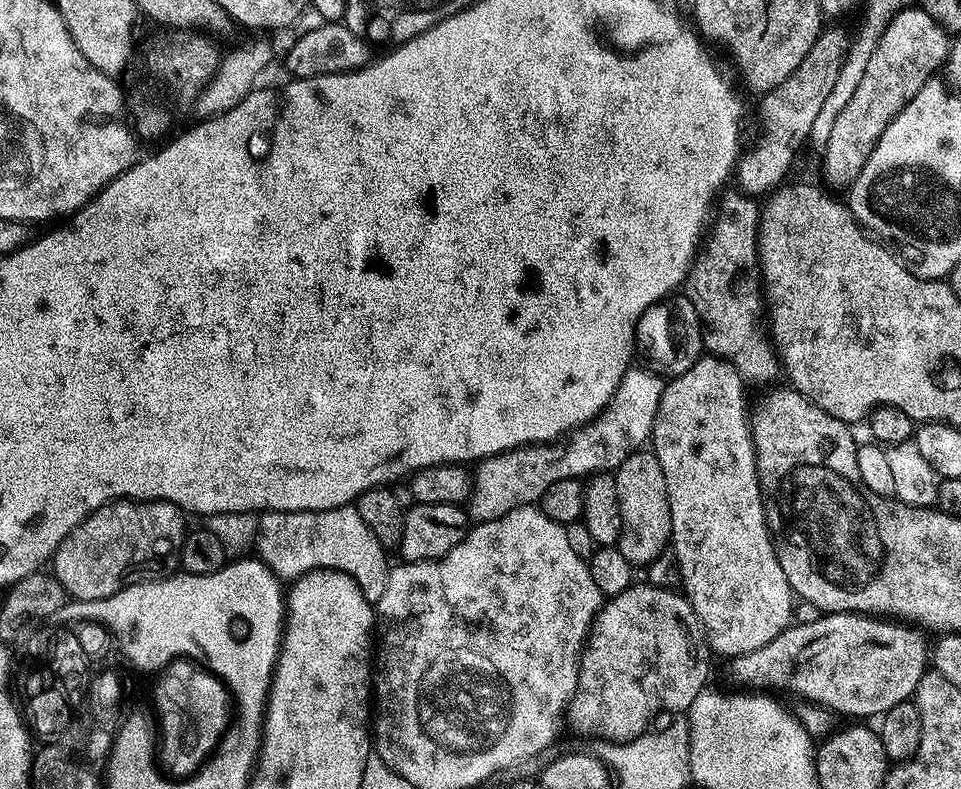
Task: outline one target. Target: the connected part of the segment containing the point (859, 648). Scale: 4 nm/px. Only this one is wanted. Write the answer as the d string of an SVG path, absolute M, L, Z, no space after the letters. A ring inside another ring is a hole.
M825 613L816 620L793 623L786 631L750 654L731 657L732 680L744 690L789 690L823 709L830 708L846 716L864 718L882 716L894 706L909 701L916 692L922 674L928 670L930 652L917 629L906 624L871 617L865 613Z

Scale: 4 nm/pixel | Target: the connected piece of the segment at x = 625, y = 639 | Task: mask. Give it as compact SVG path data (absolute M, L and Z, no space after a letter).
M647 582L633 583L631 588L622 590L622 594L607 597L601 603L599 612L592 619L592 629L588 631L588 639L584 641L584 650L580 654L580 683L576 685L576 692L566 709L566 724L573 728L580 736L597 736L600 742L625 744L628 740L636 740L649 731L652 719L659 712L676 712L672 714L687 713L689 706L698 698L698 694L709 687L708 684L708 656L710 649L700 620L694 614L692 603L688 597L671 588L656 588Z

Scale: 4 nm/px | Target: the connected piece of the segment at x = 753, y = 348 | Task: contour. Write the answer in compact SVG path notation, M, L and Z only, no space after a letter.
M740 190L735 191L725 191L719 197L718 211L714 216L716 229L712 233L711 231L707 233L702 244L702 251L692 261L692 266L688 270L686 292L691 297L700 318L703 347L711 355L731 362L740 371L745 381L772 380L776 376L776 368L778 372L778 357L762 327L762 281L760 279L760 257L756 251L756 237L760 234L761 205L755 204L752 201L755 199L751 195Z

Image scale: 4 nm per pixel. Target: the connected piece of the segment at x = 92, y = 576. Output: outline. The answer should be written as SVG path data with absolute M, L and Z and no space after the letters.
M122 500L94 510L56 548L50 561L56 581L73 601L101 600L131 584L159 580L180 568L185 513L165 500Z

